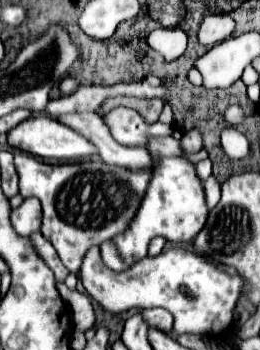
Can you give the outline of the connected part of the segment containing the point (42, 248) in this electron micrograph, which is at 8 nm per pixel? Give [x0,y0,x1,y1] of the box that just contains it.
[31,233,69,281]

